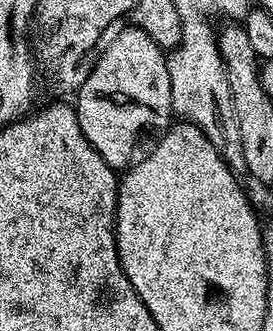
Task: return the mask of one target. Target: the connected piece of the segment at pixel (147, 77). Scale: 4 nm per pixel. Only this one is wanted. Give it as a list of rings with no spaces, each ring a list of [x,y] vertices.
[[[126,28],[102,47],[91,75],[77,91],[79,103],[73,109],[85,132],[85,140],[116,172],[123,172],[136,161],[139,141],[146,130],[163,132],[172,125],[169,68],[164,47],[158,46],[143,30]]]

